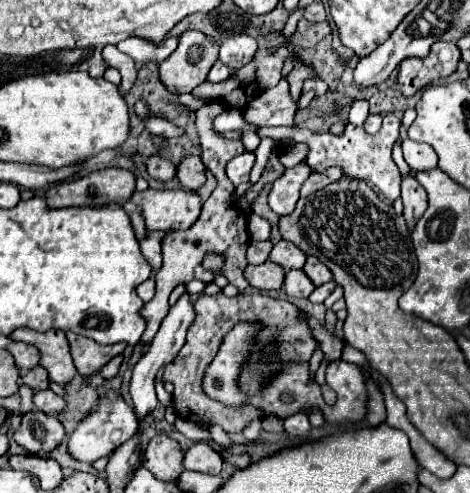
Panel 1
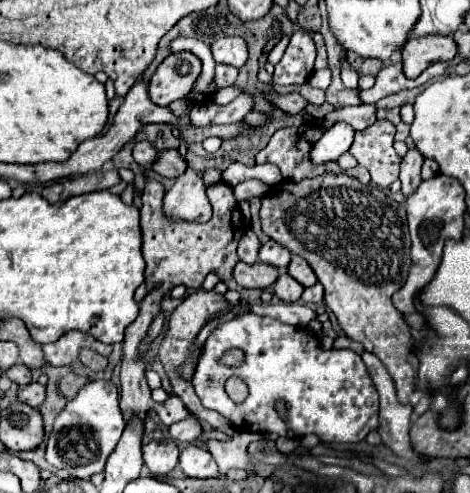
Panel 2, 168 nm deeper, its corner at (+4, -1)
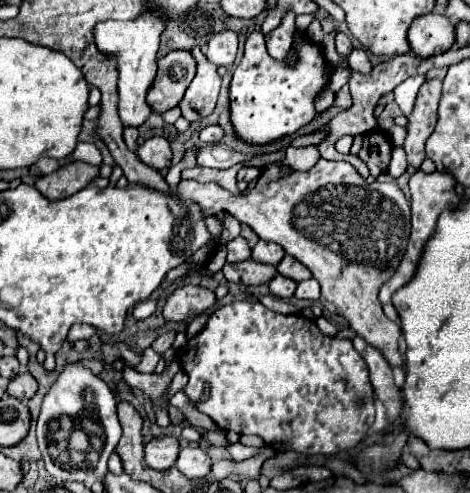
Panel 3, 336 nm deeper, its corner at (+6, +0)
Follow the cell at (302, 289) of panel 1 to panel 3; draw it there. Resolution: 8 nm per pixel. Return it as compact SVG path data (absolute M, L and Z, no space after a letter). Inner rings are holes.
M276 275L268 283L268 287L270 287L270 293L272 295L276 295L280 299L290 299L294 295L294 291L296 291L296 281L292 281L288 277L282 277L282 275Z

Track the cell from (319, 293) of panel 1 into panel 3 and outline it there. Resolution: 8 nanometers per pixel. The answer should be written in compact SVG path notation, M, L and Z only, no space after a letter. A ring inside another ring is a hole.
M308 279L308 281L298 283L296 297L298 297L298 299L310 299L310 301L316 301L316 299L320 297L320 285L318 285L318 281L316 281L316 279Z

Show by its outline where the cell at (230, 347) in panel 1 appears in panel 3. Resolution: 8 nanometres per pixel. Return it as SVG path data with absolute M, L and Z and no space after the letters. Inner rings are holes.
M236 301L236 303L230 303L230 305L224 305L220 309L216 309L206 327L194 337L188 341L188 347L186 351L178 353L178 359L182 363L182 369L188 373L190 381L186 385L186 395L196 401L198 409L202 413L206 413L220 429L234 429L238 433L244 433L244 435L258 435L262 437L268 445L274 445L274 451L288 451L288 449L294 449L294 451L300 451L300 453L308 453L308 455L316 455L316 453L324 453L324 455L330 455L330 453L338 453L338 451L346 451L354 445L358 445L362 441L362 437L366 435L366 431L372 427L374 423L374 411L376 411L376 403L374 403L374 389L372 389L372 383L370 383L370 373L368 373L368 365L366 361L362 361L362 357L356 353L356 349L352 347L352 341L348 339L336 339L336 337L326 337L320 333L320 329L316 327L316 323L312 319L306 319L302 317L300 313L296 315L278 315L270 309L266 309L260 301ZM204 389L210 389L210 397L208 399L202 399L204 395Z

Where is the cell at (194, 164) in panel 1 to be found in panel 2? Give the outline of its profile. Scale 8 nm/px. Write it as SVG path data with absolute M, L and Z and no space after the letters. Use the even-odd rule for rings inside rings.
M170 148L170 150L164 150L164 152L158 152L158 158L156 162L152 164L152 170L164 178L176 178L178 174L182 174L186 170L186 162L180 158L178 150Z

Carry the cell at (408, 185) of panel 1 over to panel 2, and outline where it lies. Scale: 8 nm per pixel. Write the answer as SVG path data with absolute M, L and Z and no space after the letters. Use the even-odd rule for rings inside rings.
M416 148L408 150L408 154L404 156L402 166L400 166L400 180L402 180L402 192L404 192L404 196L412 194L418 188L418 184L422 182L422 178L420 178L422 162L424 162L424 156Z

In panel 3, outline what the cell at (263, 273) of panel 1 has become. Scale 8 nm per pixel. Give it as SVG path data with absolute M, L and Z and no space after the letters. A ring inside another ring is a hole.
M248 259L248 261L242 261L242 263L226 263L222 273L224 273L226 281L232 281L232 283L264 285L272 277L276 277L276 267Z

